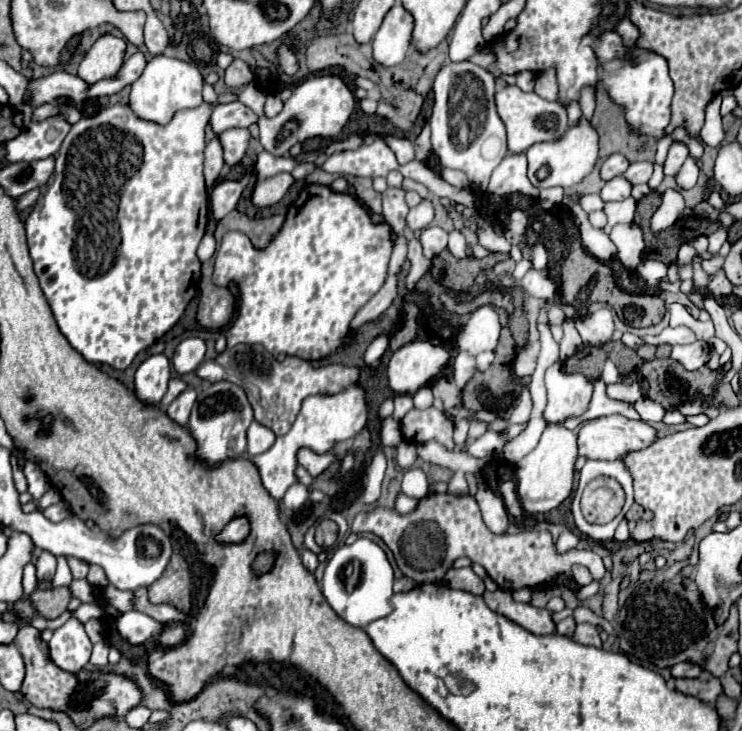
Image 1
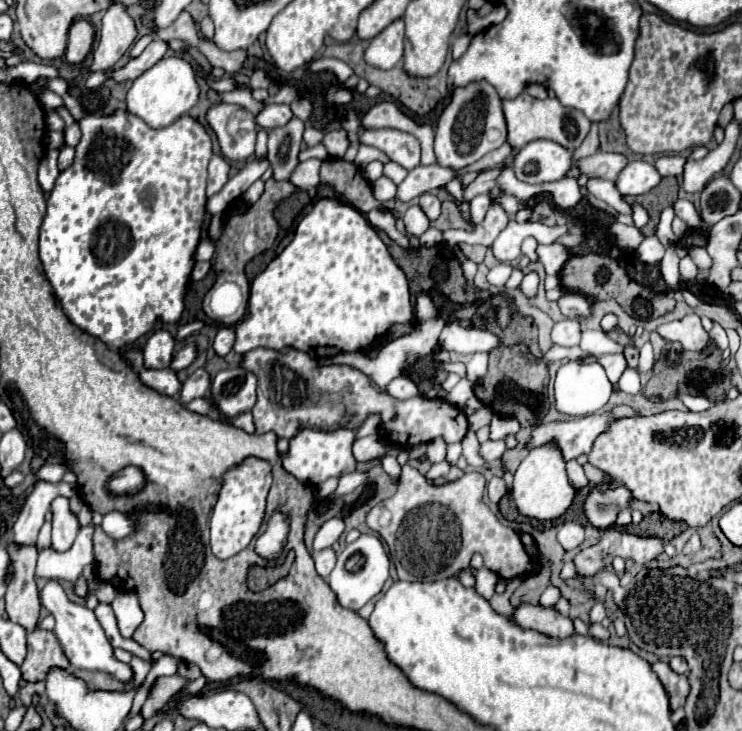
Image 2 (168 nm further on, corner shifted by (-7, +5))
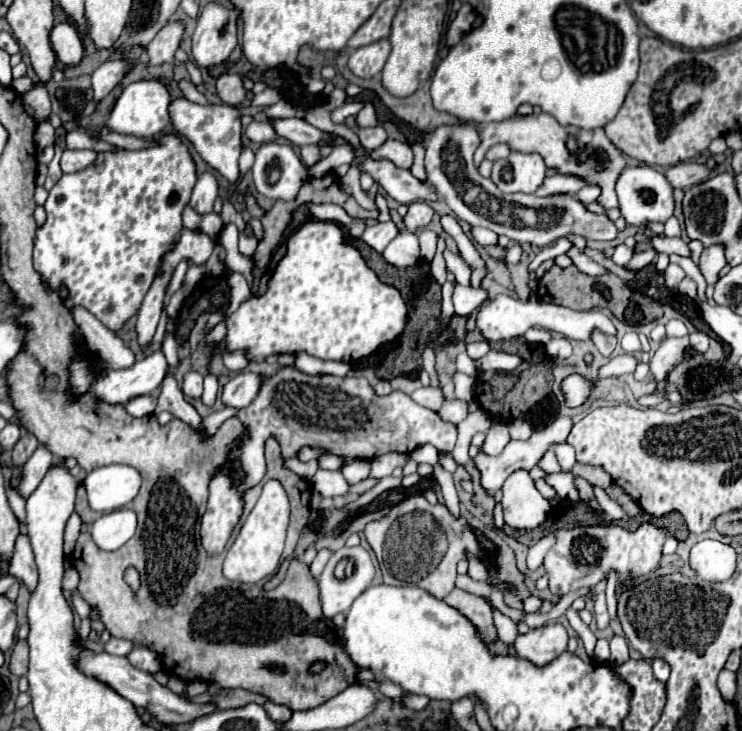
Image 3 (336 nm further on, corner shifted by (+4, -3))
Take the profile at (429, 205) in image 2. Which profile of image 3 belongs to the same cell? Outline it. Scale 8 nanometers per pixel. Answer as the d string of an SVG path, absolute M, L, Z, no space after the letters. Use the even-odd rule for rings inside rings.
M413 202L409 204L409 212L405 216L405 226L409 232L417 232L425 228L433 218L433 208L427 202Z

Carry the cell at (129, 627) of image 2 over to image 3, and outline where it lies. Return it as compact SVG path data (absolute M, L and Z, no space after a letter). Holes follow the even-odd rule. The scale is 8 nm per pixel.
M111 638L105 644L105 652L115 654L115 656L127 656L133 648L135 648L135 644L131 640L123 640L123 638Z

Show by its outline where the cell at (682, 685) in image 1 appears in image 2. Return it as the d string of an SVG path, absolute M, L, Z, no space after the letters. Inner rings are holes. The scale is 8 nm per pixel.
M656 662L652 668L654 668L654 672L658 674L658 678L662 680L662 684L666 686L666 690L668 690L668 694L670 694L672 710L682 708L684 702L686 702L686 698L688 698L688 692L690 692L688 676L676 674L666 662Z

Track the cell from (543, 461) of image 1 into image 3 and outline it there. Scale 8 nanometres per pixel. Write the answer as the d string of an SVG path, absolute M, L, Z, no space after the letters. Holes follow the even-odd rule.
M527 470L513 472L503 484L503 518L513 530L533 530L545 522L551 506L537 492Z

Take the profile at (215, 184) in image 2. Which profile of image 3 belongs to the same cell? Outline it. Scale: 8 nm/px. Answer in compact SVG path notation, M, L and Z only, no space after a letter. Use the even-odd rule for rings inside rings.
M205 172L197 178L197 184L193 188L193 194L191 194L191 206L197 214L209 214L213 212L213 202L219 194L219 186L217 186L217 180L213 174Z

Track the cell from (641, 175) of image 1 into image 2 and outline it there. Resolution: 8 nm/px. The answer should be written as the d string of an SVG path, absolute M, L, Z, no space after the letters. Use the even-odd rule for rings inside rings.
M660 156L654 162L654 168L660 172L660 176L678 176L682 174L684 162L686 162L684 156Z

